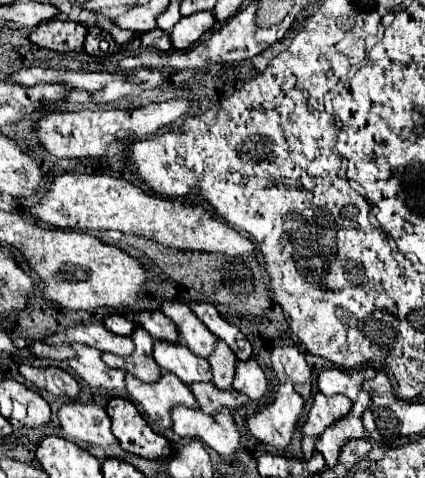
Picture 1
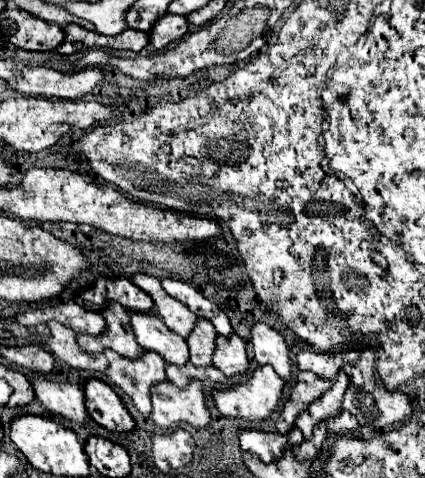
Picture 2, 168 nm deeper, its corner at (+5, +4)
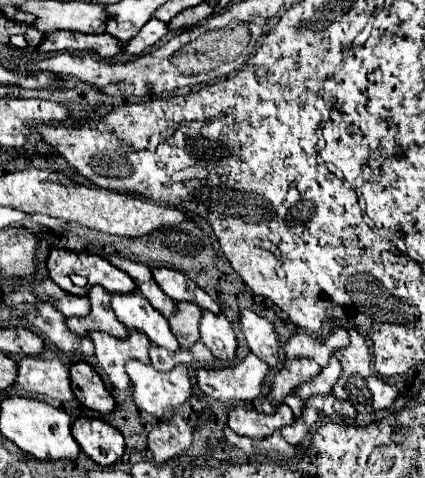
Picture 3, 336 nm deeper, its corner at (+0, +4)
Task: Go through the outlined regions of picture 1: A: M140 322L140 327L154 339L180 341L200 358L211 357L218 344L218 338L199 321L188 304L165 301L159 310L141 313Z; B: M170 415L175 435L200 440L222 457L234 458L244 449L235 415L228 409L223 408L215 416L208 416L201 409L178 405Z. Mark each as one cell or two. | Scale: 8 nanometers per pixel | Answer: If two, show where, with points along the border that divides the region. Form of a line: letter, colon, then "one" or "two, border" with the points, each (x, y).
A: two, border (159, 310), (174, 323), (179, 340)
B: one

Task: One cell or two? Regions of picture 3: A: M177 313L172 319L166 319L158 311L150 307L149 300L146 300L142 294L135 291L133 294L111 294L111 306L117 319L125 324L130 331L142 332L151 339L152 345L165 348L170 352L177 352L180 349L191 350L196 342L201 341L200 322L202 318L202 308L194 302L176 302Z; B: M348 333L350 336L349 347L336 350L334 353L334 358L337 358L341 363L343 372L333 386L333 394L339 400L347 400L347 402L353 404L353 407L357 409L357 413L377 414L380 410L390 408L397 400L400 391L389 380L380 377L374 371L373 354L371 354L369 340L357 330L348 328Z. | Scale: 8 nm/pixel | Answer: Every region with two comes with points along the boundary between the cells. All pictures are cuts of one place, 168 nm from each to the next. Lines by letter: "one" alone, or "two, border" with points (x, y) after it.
A: two, border (168, 319), (169, 328), (181, 348)
B: one

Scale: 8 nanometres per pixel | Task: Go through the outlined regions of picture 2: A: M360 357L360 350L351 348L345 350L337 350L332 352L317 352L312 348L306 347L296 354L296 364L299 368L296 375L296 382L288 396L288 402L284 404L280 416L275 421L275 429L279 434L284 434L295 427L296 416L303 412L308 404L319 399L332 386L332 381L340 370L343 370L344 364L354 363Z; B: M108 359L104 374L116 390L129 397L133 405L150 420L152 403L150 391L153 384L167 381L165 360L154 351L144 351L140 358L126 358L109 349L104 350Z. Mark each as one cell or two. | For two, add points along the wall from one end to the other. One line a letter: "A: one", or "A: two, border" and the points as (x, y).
A: two, border (299, 370), (313, 371), (317, 375), (331, 381)
B: one

